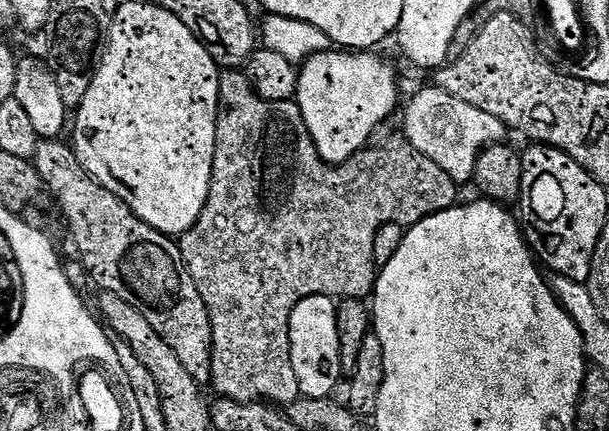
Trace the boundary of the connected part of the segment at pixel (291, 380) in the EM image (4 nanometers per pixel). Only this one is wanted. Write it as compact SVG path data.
M226 71L220 76L220 95L218 96L218 118L216 119L216 155L212 163L212 179L204 211L200 211L200 219L192 228L181 234L180 248L182 262L188 267L200 295L204 299L204 307L208 307L208 315L214 330L212 331L212 375L210 385L213 392L220 397L237 401L264 401L279 407L291 405L302 397L300 383L296 383L296 371L292 368L290 354L290 316L296 311L296 303L309 297L333 297L345 299L357 297L366 299L373 294L376 280L376 266L372 259L372 247L376 244L376 231L388 223L396 223L409 227L436 215L445 209L452 209L459 204L459 182L444 171L444 167L436 167L428 155L420 155L416 147L405 135L390 137L383 145L371 144L352 155L344 163L330 165L316 151L316 143L304 123L304 115L300 111L297 100L269 101L258 96L249 76L242 71Z

